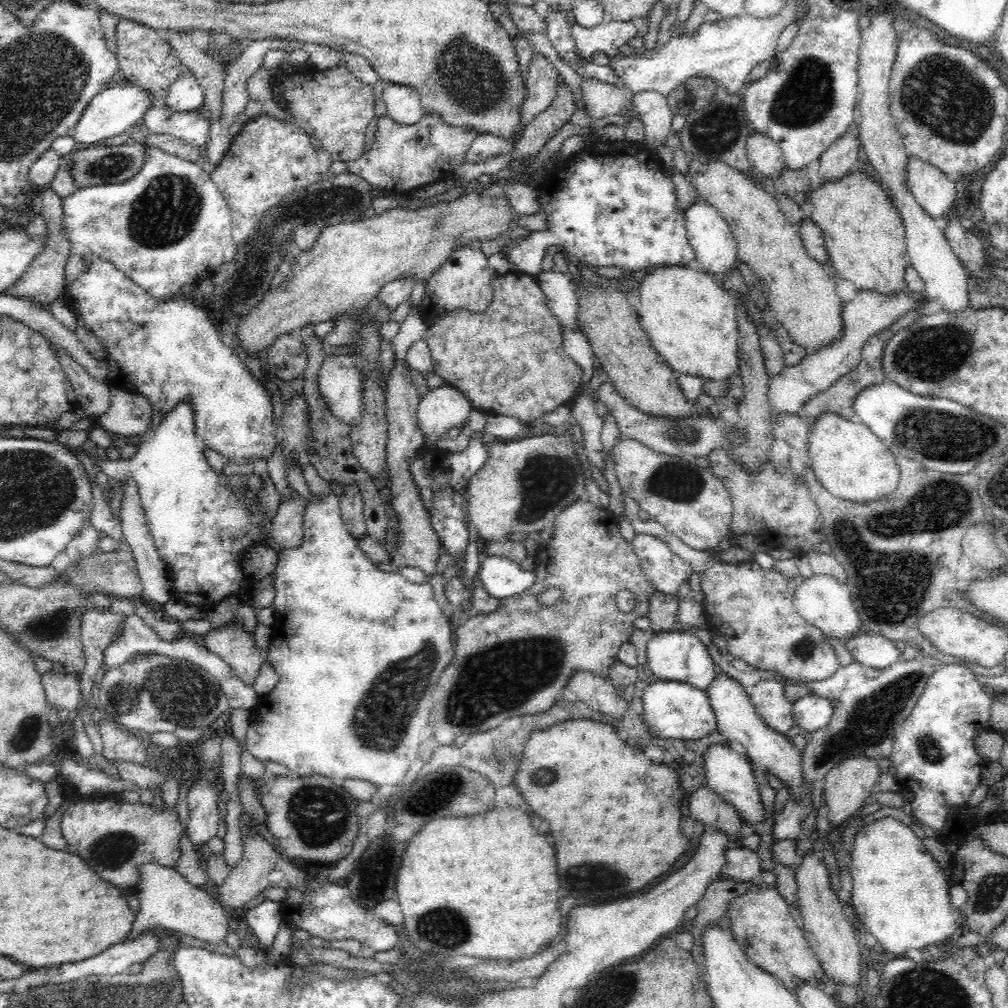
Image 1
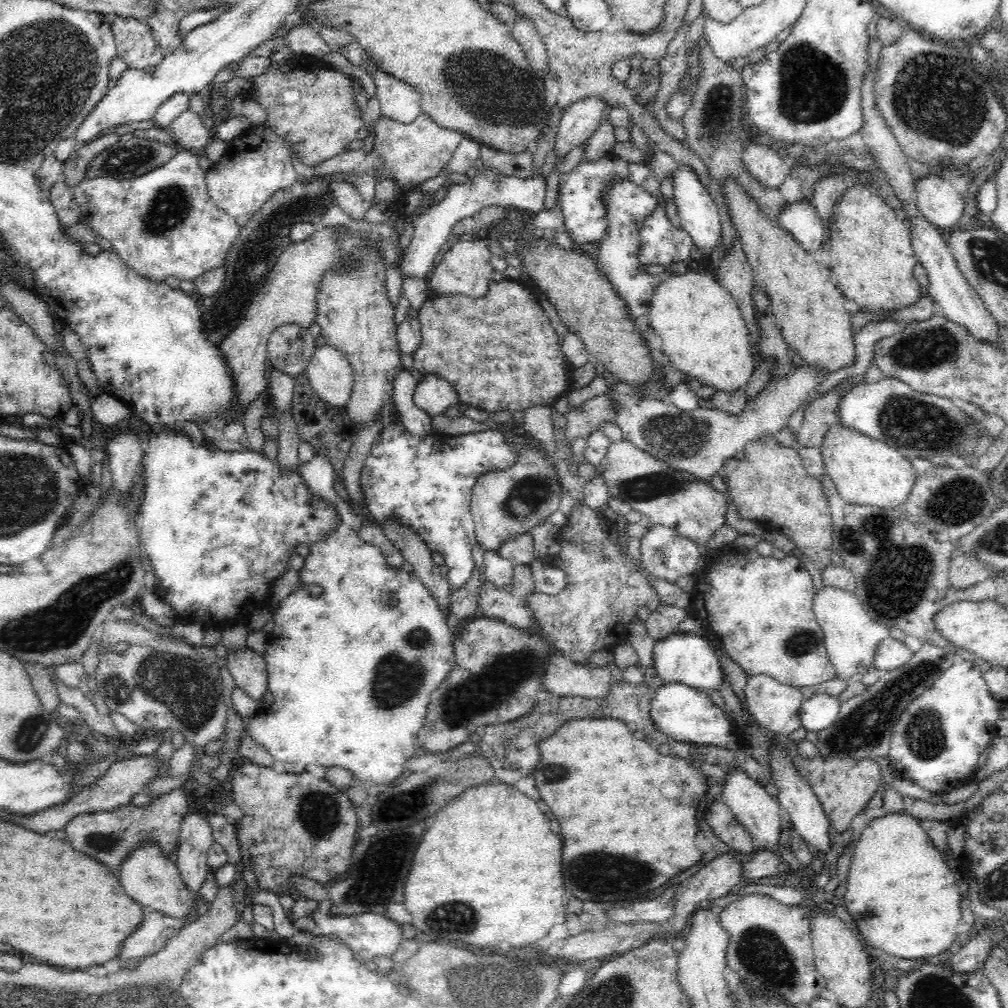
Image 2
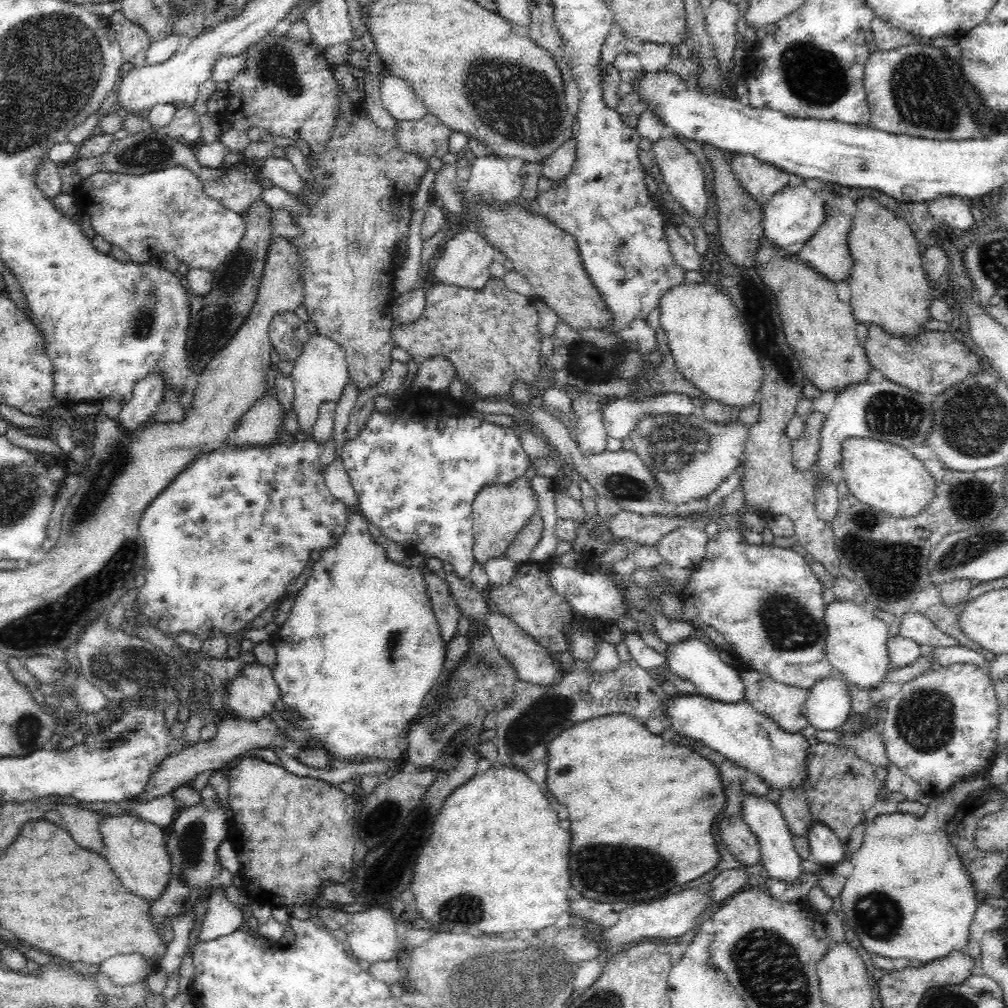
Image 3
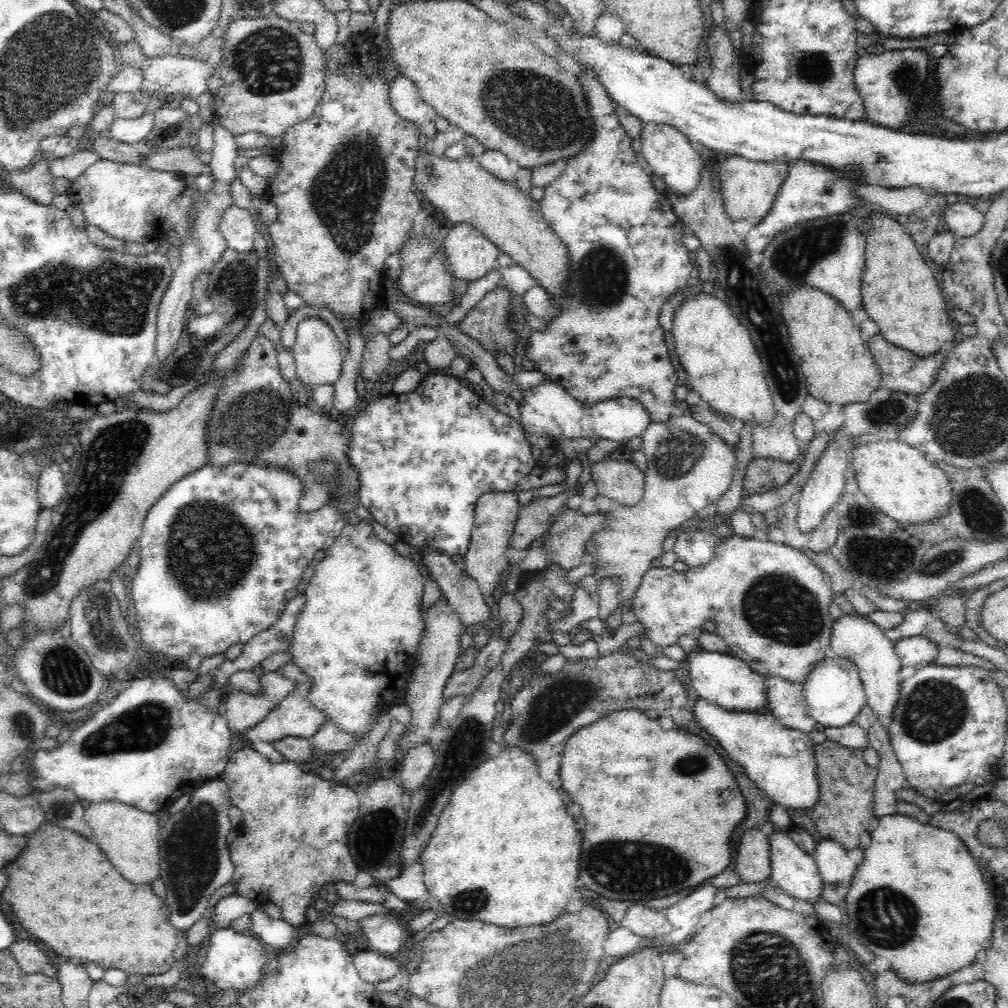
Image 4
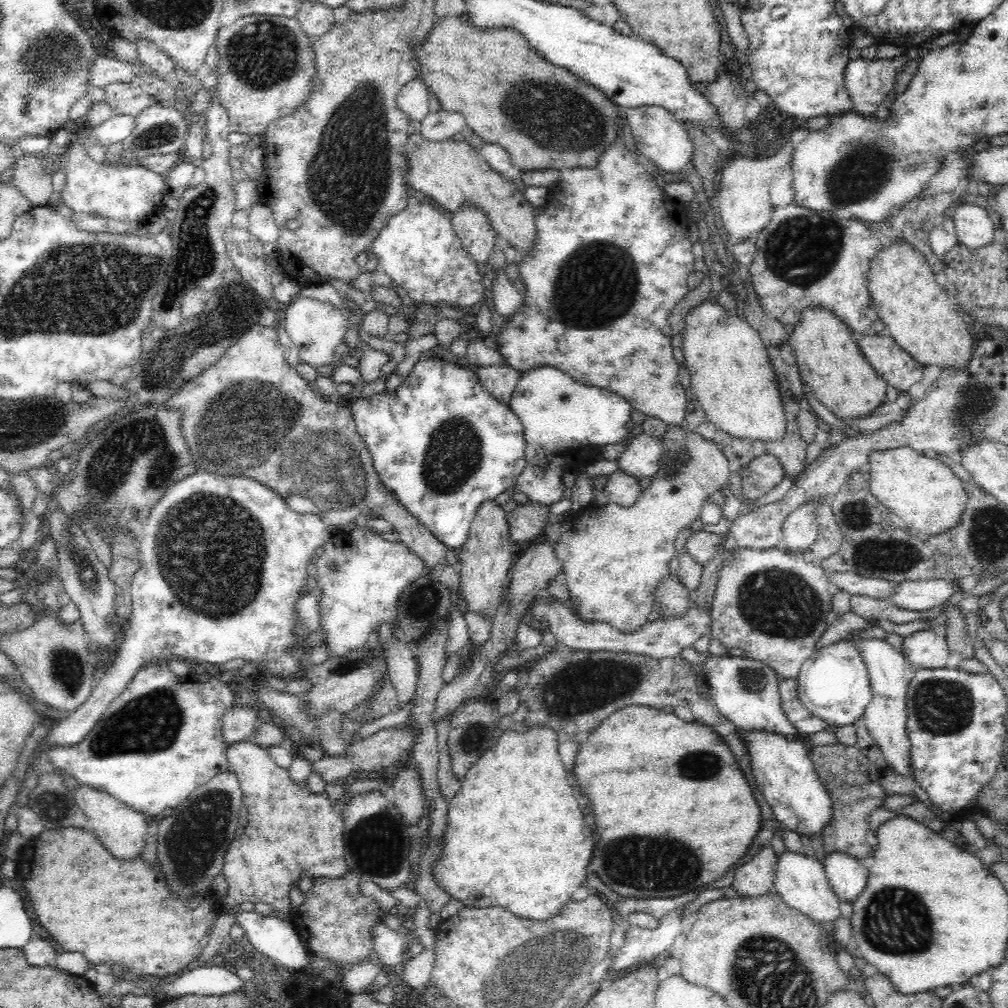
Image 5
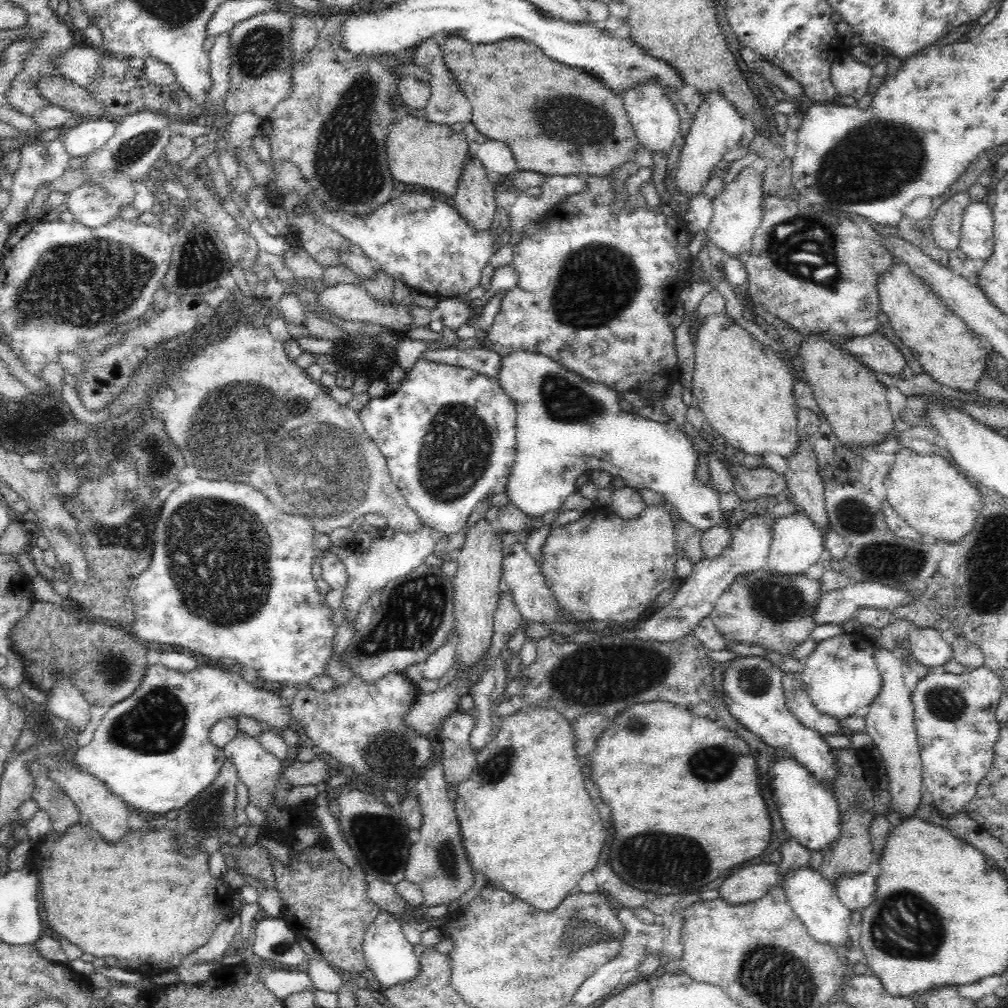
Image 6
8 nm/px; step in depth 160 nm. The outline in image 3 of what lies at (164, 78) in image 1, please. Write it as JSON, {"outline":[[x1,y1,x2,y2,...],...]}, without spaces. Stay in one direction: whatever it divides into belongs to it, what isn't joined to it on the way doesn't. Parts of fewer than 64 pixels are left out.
{"outline":[[117,9,112,16,108,17,108,25,116,34,119,48,121,49,121,54,123,56,123,63,132,63,134,67,144,67,146,56,148,56,148,50,150,50,152,44,150,37,148,37,148,34,144,29,140,25,134,24,131,20,125,18,120,9]]}

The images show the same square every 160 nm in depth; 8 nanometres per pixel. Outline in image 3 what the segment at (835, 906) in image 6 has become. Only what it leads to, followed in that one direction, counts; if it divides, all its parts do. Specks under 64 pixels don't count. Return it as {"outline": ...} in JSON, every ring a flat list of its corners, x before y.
{"outline":[[756,795,746,796,740,807,742,807,740,819,750,827,756,837,756,841,758,841,760,860,767,870,767,874,770,877,785,880,785,882,796,880,802,874,802,870,800,870,800,862,802,860,800,860,800,856,798,856,794,844,792,844,794,836,788,830,787,822,780,807,766,797]]}

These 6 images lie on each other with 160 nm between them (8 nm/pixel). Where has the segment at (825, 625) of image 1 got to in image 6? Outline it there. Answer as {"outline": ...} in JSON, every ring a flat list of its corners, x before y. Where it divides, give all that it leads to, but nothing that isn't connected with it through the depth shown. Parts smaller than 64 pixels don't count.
{"outline":[[875,647,878,672,882,677,880,692,869,704,869,712,865,716,866,732,873,745,880,751,881,759,886,766,889,780,889,792,892,796,892,809,902,812,905,818,916,810,924,791,922,784,922,763,919,755,919,744,914,724,914,709,910,690,904,685,904,662,894,656,894,652]]}

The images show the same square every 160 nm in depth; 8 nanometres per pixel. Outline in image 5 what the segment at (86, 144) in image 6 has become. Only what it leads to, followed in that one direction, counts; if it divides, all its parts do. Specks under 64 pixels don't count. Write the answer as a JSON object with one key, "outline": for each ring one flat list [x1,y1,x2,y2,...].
{"outline":[[129,115,112,116,100,126,91,127,85,132,78,134,77,140,84,142,88,136,94,136,107,148,109,145,119,145,135,129,136,117]]}

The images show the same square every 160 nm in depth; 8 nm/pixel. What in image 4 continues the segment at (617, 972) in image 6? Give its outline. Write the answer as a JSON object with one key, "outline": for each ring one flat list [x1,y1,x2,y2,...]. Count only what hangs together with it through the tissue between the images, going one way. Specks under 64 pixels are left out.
{"outline":[[706,882,694,891,681,898,676,904,667,907,667,919,673,926,670,934,658,938,651,938,646,943,654,944,657,948,672,949,681,940,694,934,698,920,703,912,708,912,721,900,720,888]]}

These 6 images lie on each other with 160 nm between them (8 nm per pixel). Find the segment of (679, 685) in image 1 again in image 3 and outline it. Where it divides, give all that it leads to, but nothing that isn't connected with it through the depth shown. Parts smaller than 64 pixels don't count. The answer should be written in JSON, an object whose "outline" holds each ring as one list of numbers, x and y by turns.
{"outline":[[680,692,667,701,664,713,672,729,682,738,702,741,736,765,759,775,772,789,802,787,806,778,804,758,808,741,799,733,784,731,746,701,726,704,702,695]]}

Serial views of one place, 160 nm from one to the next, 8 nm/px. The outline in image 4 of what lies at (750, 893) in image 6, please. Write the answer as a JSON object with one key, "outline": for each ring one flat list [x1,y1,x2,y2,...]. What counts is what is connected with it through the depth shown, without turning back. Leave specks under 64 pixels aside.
{"outline":[[748,828,739,840,735,869,746,883,770,877,770,843,762,829]]}

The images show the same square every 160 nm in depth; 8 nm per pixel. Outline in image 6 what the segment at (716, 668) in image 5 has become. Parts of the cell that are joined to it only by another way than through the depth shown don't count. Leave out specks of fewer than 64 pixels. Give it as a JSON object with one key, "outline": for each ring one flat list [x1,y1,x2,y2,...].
{"outline":[[748,656,738,658,736,657,730,662,730,666,723,674,723,687,724,696,732,717,748,731,754,733,761,741,764,741,772,748,784,750,790,757,795,758,809,774,813,775,813,778,822,782,822,780,830,780,830,778,836,778,838,771,836,771,836,760,832,755,831,748,824,740,823,735,818,731,806,728,800,721,792,715,788,710,785,694,783,691,782,679,784,676,783,670,777,665,772,665,768,660,758,656]]}

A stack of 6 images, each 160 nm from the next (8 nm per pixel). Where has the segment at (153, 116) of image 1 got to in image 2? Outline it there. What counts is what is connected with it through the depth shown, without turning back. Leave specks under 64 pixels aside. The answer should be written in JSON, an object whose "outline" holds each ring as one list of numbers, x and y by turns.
{"outline":[[190,109,182,112,165,130,173,135,179,149,201,153,211,141,211,132,203,125,202,117]]}

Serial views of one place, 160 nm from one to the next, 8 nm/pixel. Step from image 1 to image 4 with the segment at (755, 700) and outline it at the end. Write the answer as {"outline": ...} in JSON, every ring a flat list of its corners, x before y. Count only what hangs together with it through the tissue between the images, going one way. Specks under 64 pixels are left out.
{"outline":[[763,676,764,687,766,687,766,700,768,710,776,720,786,728,802,732,812,732,815,730,817,722,808,713,805,707,805,700,802,694,803,685,797,682,784,680,777,676]]}

